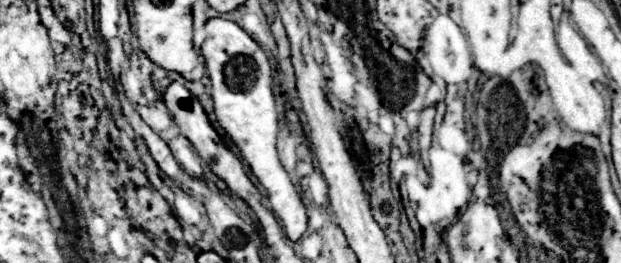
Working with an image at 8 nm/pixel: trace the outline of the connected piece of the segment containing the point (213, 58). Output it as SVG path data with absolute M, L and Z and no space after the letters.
M212 18L206 22L206 40L202 44L202 56L212 80L212 100L219 125L240 151L244 161L250 164L252 174L260 180L268 194L272 212L280 218L286 236L296 242L306 232L306 208L300 200L296 186L288 172L282 168L276 154L278 118L272 94L272 70L264 50L234 22L224 18Z

